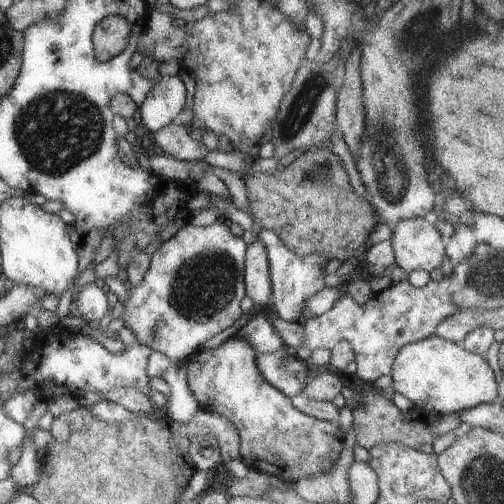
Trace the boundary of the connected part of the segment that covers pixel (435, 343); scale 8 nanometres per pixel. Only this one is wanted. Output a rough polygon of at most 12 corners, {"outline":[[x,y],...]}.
{"outline":[[435,334],[403,345],[394,392],[437,416],[497,400],[484,357]]}

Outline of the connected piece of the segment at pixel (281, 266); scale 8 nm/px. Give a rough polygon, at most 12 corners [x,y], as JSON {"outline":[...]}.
{"outline":[[273,231],[265,247],[270,308],[303,322],[303,303],[325,288],[319,253],[296,255]]}

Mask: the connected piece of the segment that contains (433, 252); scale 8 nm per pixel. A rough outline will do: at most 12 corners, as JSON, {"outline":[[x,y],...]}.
{"outline":[[423,217],[400,220],[388,239],[408,273],[439,268],[437,229]]}

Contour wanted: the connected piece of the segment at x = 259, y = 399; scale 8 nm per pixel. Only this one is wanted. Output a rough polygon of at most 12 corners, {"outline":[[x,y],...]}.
{"outline":[[233,334],[179,362],[238,459],[291,484],[328,471],[337,422],[293,408]]}

